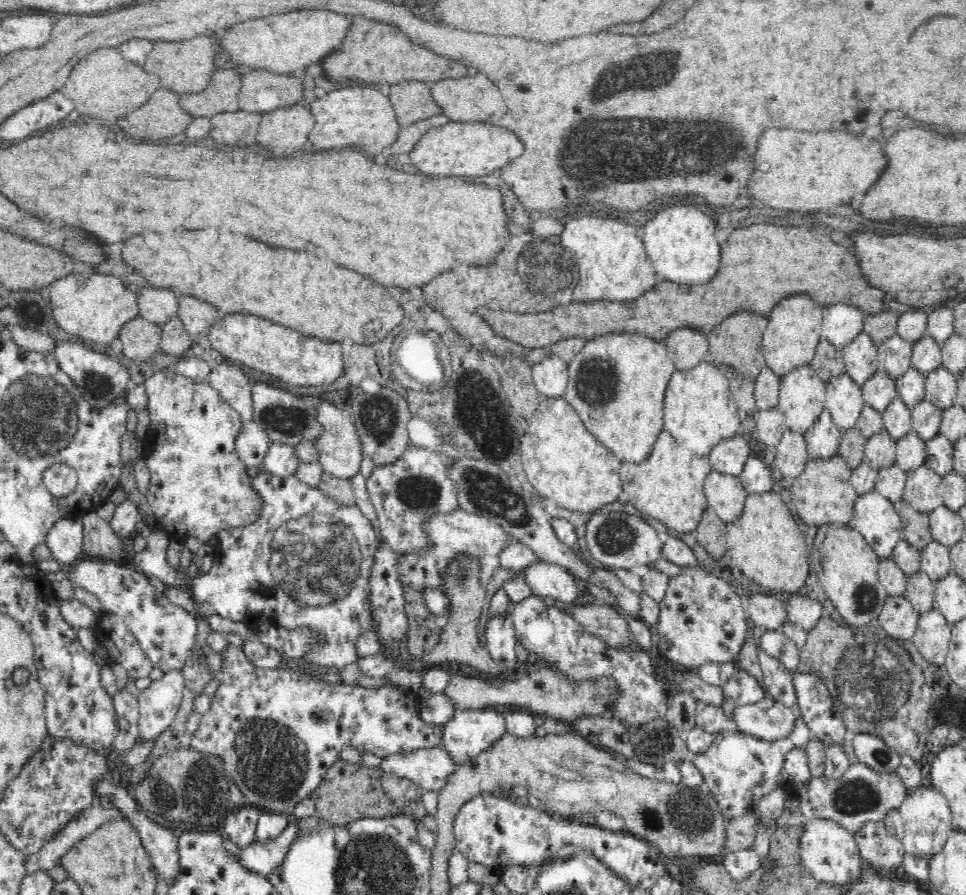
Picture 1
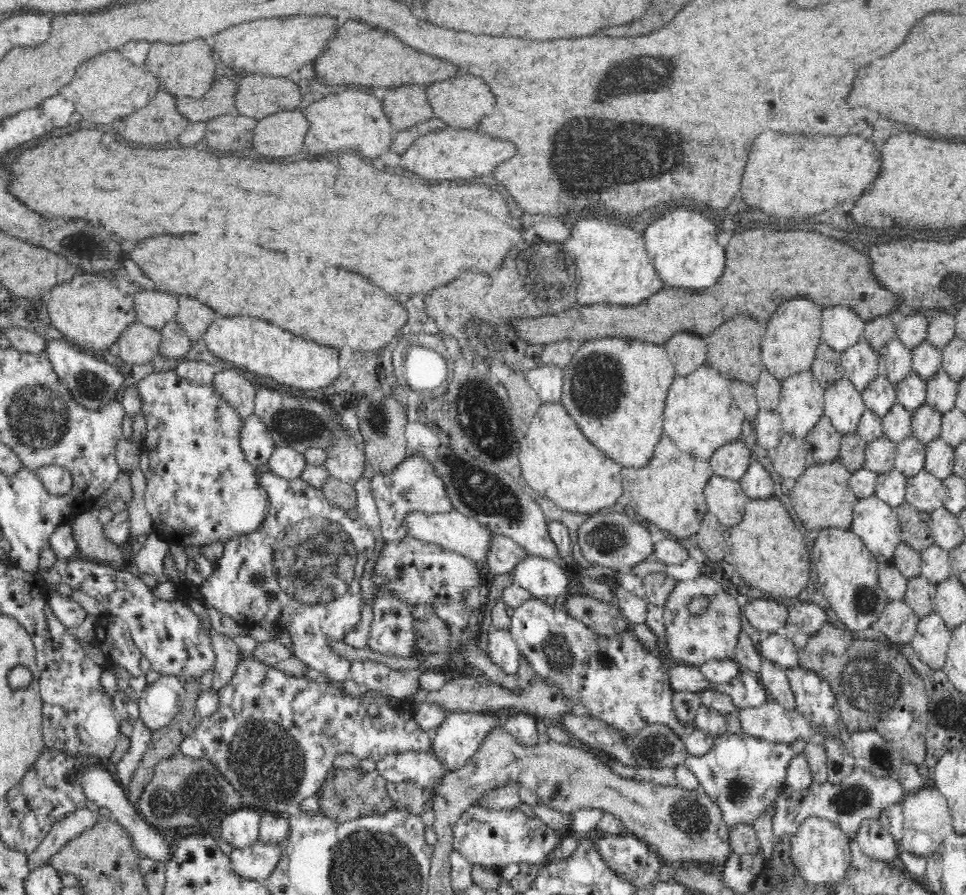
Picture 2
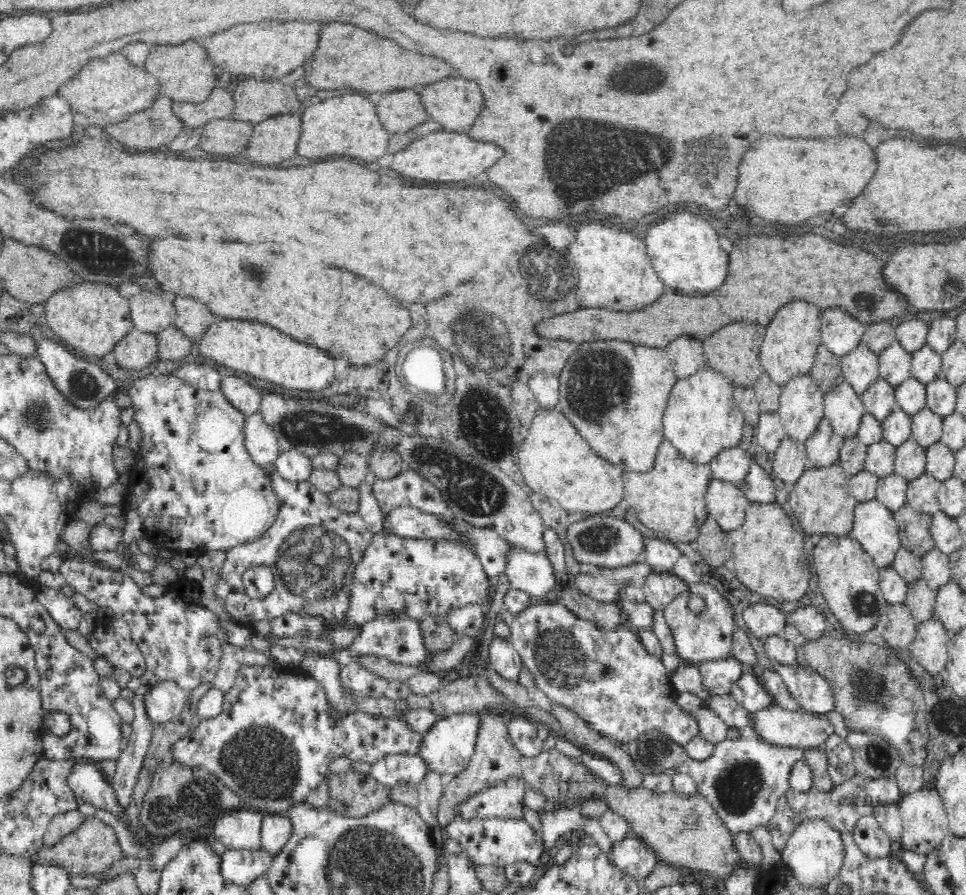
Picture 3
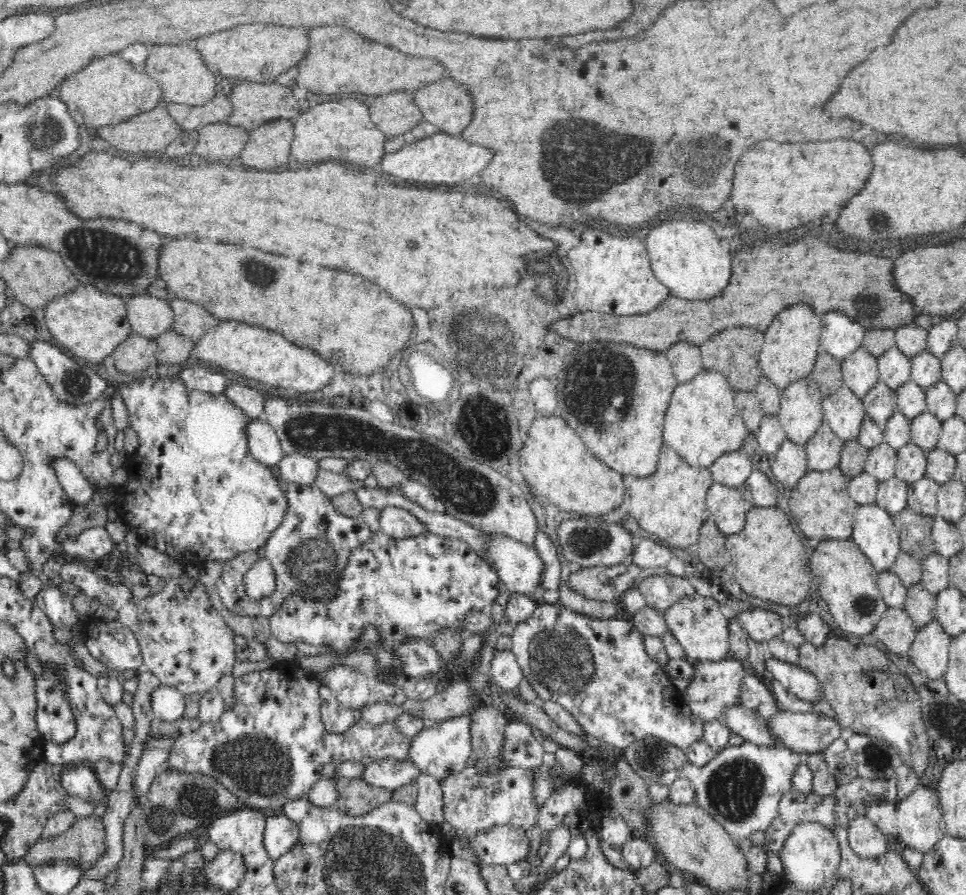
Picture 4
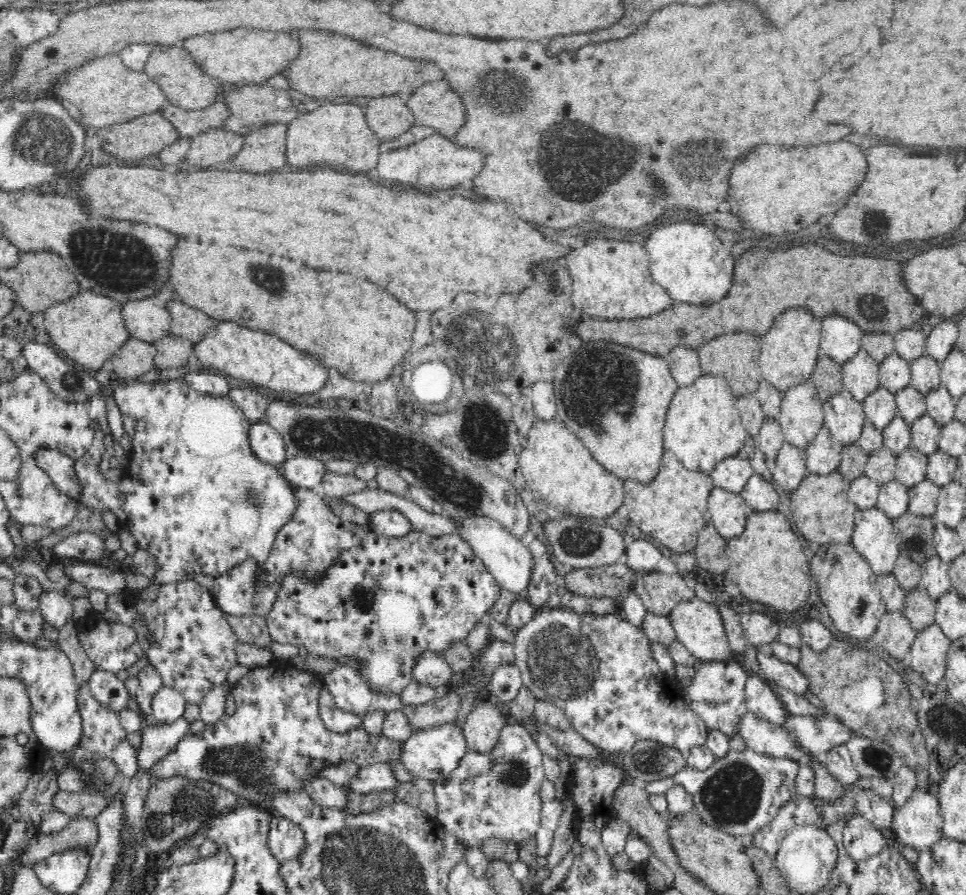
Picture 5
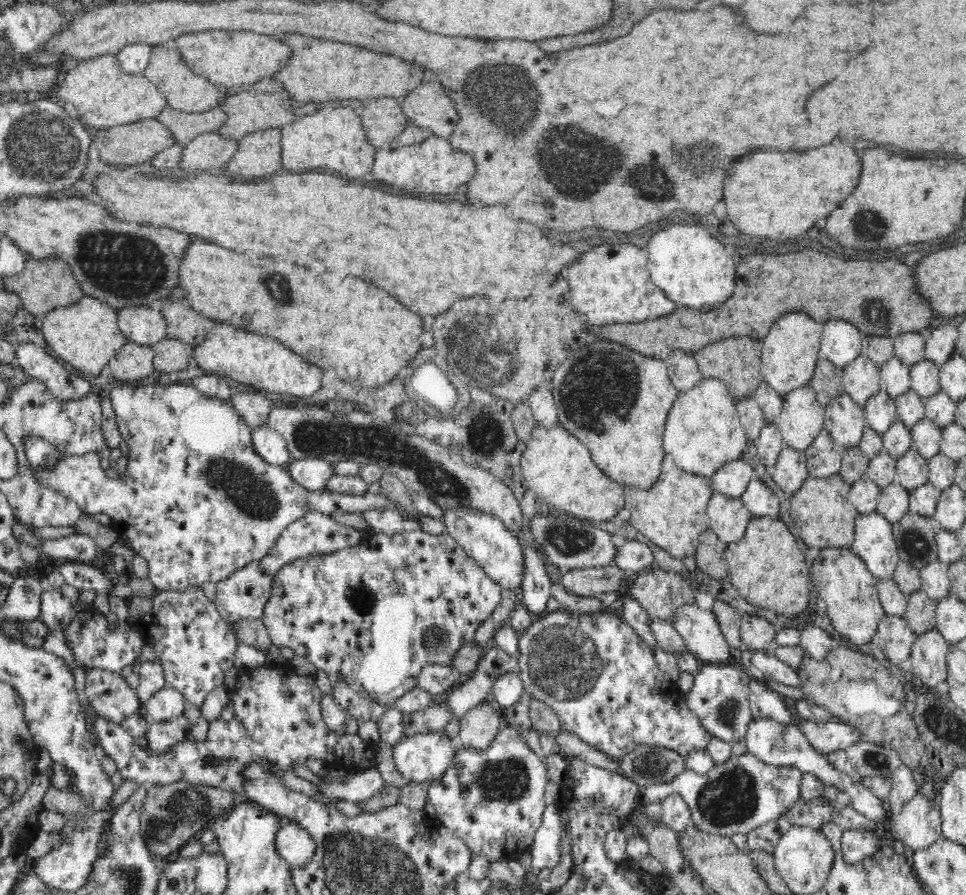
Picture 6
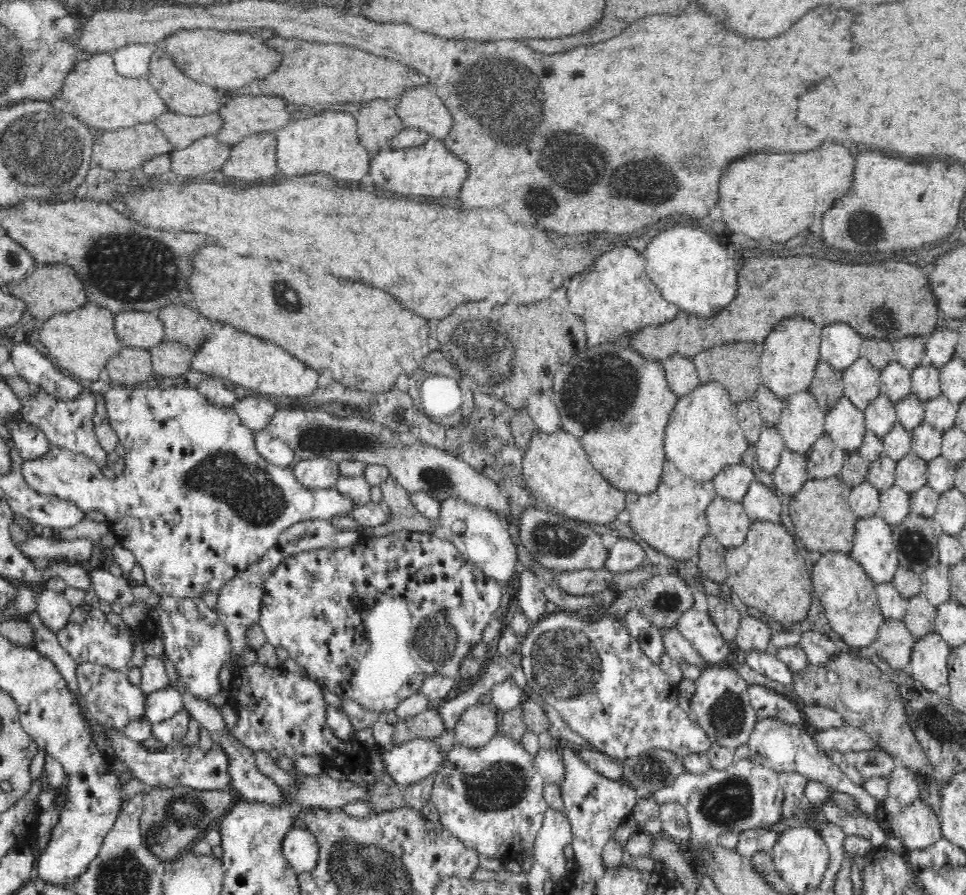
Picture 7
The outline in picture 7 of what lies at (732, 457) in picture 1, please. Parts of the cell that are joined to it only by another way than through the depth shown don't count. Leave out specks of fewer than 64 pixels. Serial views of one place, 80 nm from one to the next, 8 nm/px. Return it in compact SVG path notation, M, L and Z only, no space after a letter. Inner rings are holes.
M741 462L724 467L712 481L717 495L731 501L743 501L748 486L755 479L752 468Z

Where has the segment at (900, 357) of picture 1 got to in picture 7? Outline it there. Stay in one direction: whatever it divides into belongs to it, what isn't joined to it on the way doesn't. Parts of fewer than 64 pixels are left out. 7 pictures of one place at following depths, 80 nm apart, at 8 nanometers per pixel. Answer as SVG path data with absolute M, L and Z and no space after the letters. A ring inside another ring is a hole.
M892 358L881 371L880 389L880 393L894 404L908 397L911 394L910 370Z

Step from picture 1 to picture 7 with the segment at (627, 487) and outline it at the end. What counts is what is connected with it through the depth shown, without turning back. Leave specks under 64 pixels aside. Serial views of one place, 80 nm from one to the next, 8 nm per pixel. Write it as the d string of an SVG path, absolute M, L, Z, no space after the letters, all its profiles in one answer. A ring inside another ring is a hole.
M672 462L663 465L658 486L651 493L625 492L625 508L630 513L628 529L638 534L665 557L686 561L699 554L700 541L710 533L706 509L716 496L712 480L686 475Z

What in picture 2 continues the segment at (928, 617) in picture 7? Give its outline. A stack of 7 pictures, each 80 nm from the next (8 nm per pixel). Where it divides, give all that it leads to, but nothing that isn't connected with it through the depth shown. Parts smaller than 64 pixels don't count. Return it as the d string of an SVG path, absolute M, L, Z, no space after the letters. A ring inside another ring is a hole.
M922 574L909 578L903 599L912 607L918 618L923 617L935 610L936 585Z

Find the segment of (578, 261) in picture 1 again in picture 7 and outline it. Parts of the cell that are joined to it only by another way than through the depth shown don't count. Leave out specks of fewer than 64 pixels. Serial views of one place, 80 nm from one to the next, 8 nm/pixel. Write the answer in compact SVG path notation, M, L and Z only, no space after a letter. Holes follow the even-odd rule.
M612 248L592 260L586 272L568 280L568 300L572 312L585 321L587 344L616 342L620 336L654 324L672 320L679 308L662 297L662 291L652 282L646 272L642 252L634 248Z

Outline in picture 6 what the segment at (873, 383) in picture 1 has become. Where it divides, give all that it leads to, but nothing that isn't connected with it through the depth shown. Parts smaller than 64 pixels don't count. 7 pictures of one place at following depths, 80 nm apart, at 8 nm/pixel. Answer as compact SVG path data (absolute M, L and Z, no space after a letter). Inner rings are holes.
M881 389L866 400L863 410L866 423L880 434L886 432L892 422L898 419L895 400Z

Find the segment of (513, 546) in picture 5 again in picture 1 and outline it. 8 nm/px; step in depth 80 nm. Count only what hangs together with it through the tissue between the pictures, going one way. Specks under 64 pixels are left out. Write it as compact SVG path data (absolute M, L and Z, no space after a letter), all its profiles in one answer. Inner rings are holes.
M540 561L522 570L526 583L535 595L550 596L554 600L560 600L568 604L569 608L580 604L580 588L576 584L575 576L569 573L563 566Z

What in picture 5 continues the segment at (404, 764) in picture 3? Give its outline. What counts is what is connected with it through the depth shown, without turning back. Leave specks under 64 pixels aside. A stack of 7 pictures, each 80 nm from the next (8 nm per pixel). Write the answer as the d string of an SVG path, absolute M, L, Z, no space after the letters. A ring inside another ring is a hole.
M382 761L361 766L358 774L348 782L347 788L356 794L373 796L390 788L395 789L400 784L402 782L398 780L394 766L390 761Z

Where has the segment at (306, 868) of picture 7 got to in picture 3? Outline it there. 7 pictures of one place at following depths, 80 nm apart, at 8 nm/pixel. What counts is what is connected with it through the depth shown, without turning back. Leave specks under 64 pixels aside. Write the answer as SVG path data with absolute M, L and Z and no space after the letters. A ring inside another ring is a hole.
M264 813L261 824L261 846L277 855L291 837L293 828L288 815Z

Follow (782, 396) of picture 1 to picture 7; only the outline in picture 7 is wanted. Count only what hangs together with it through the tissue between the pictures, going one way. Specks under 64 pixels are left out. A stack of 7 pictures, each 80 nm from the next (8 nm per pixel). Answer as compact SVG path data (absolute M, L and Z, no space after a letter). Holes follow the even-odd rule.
M809 389L785 399L785 408L777 420L778 432L786 448L805 455L825 433L824 410Z

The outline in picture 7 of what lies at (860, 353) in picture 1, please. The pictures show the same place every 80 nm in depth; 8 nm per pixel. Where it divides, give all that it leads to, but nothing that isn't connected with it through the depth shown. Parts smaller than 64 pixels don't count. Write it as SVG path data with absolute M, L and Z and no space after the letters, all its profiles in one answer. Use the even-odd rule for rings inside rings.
M858 357L842 371L843 395L862 412L880 394L881 372L865 357Z

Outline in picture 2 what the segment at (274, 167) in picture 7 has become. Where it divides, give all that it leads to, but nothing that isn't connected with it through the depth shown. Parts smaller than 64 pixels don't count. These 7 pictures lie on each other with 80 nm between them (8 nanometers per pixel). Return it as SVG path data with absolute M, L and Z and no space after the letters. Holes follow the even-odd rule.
M303 106L299 110L286 110L286 112L275 112L265 116L256 126L254 134L253 149L264 156L294 156L296 152L304 150L302 144L306 138L310 126L310 119L304 113Z

